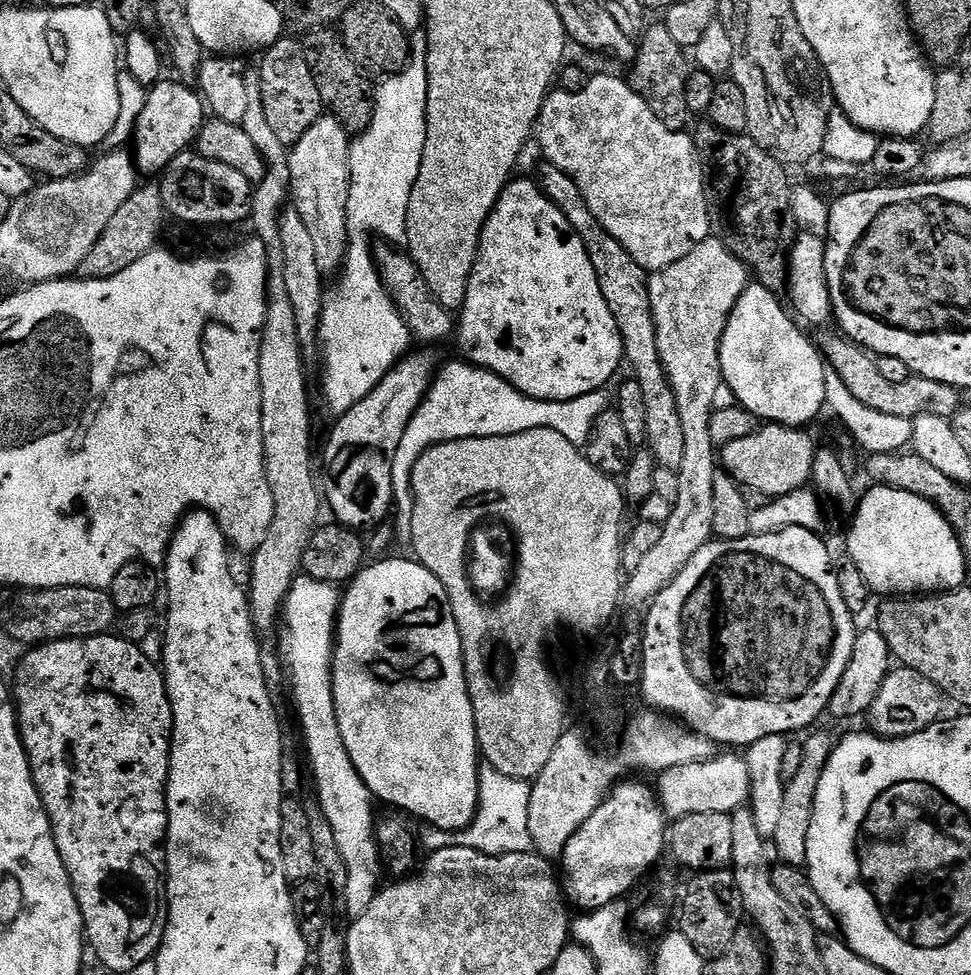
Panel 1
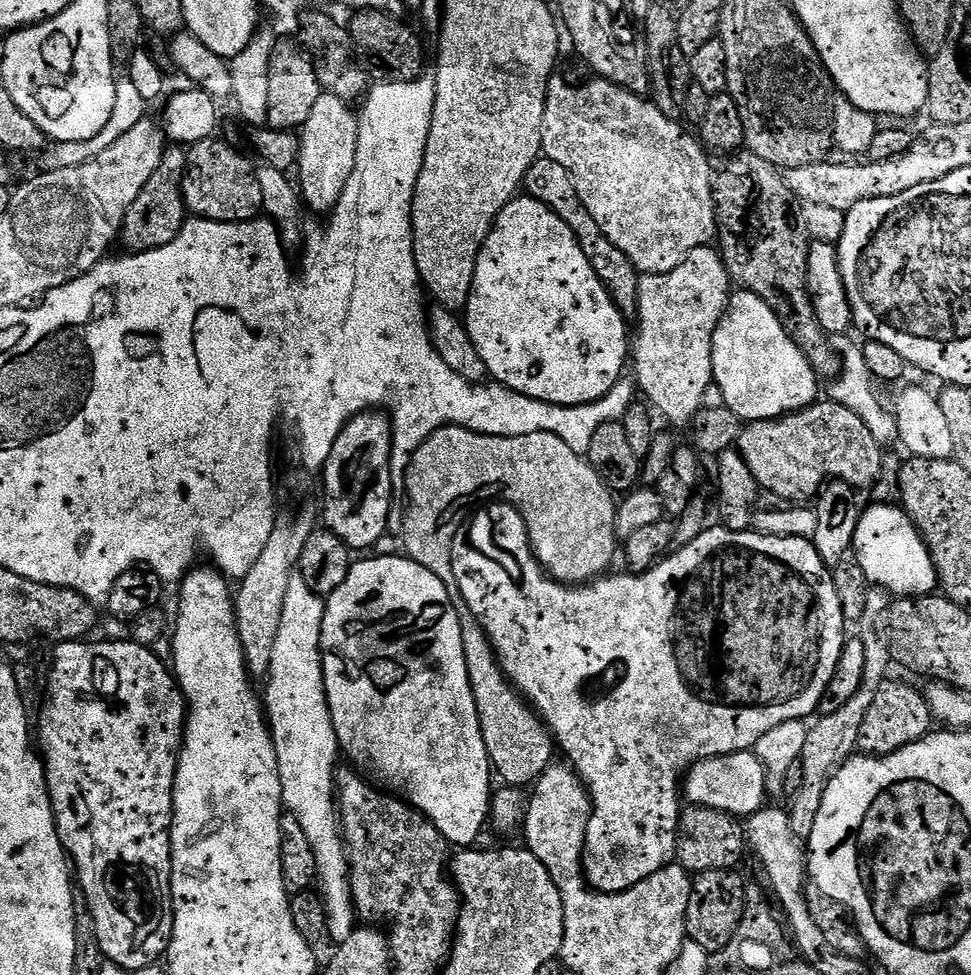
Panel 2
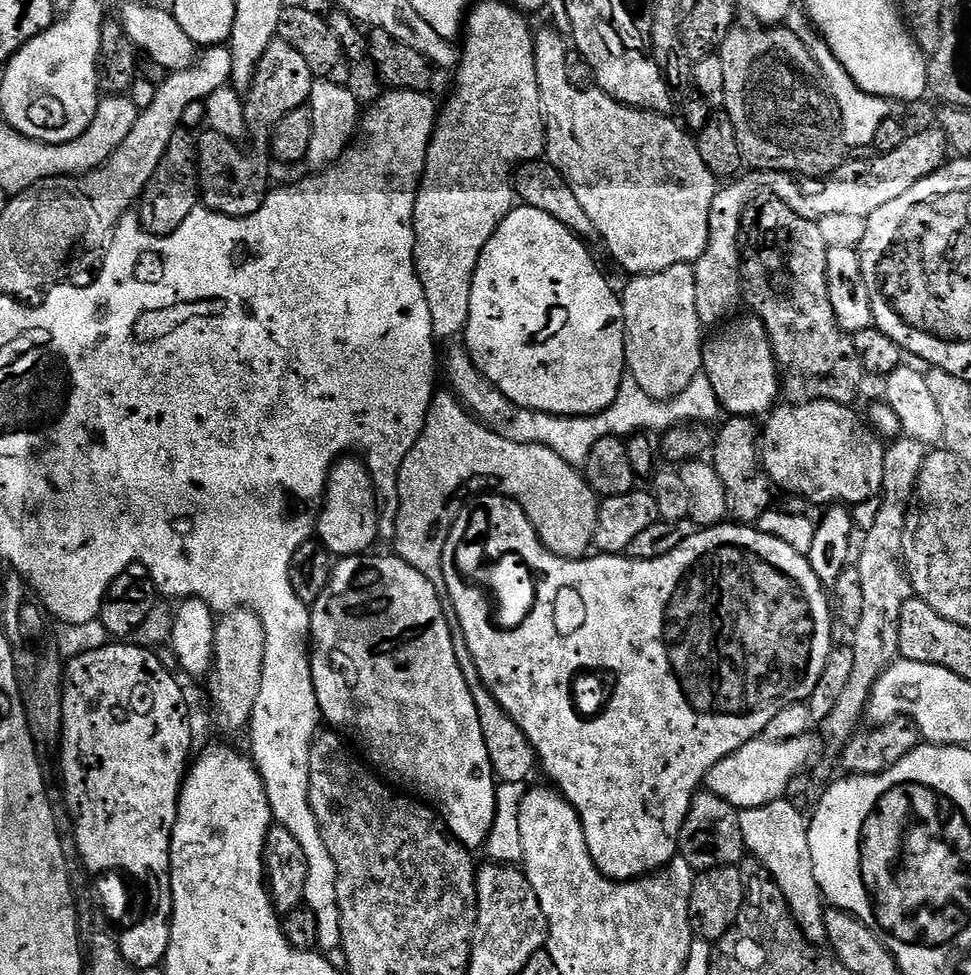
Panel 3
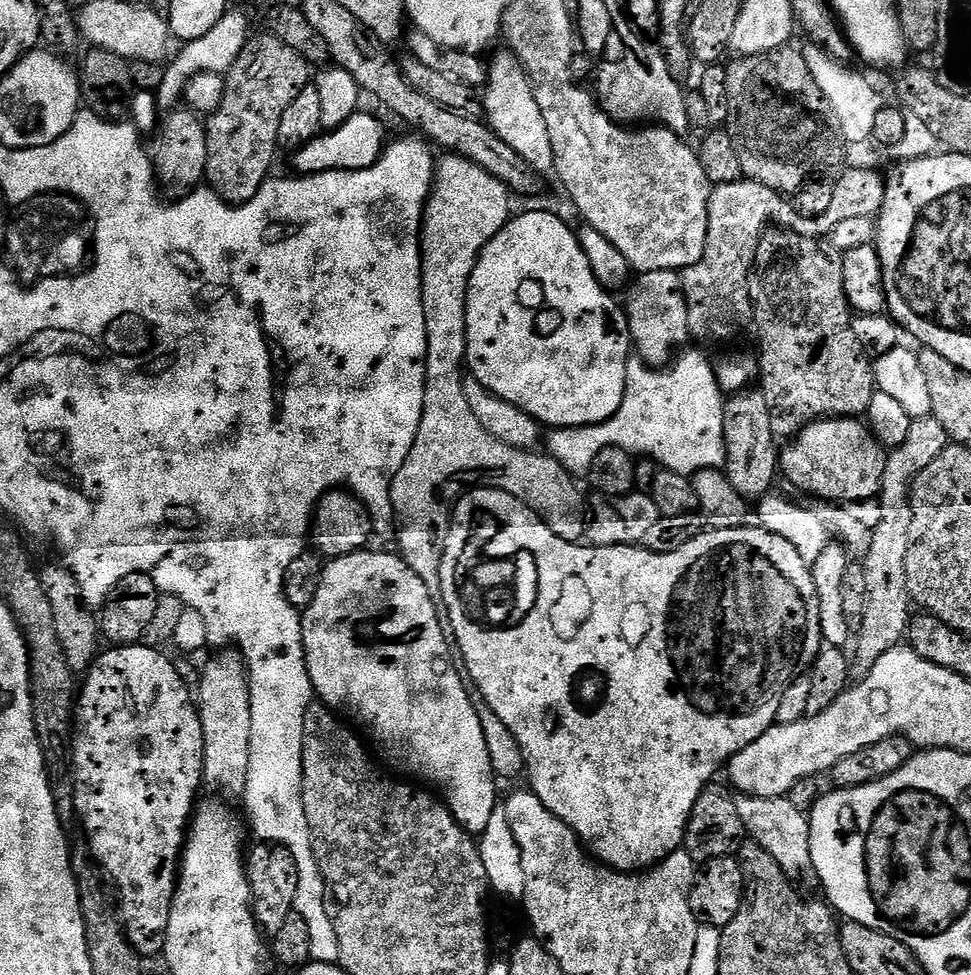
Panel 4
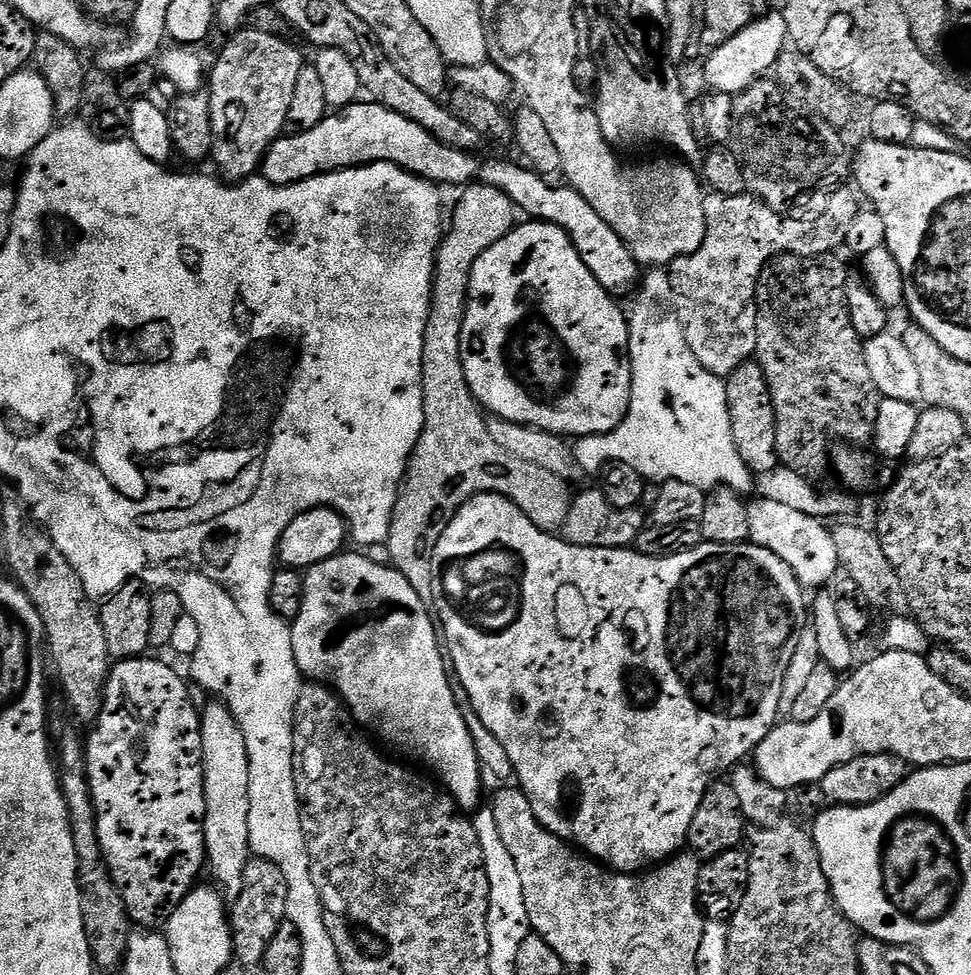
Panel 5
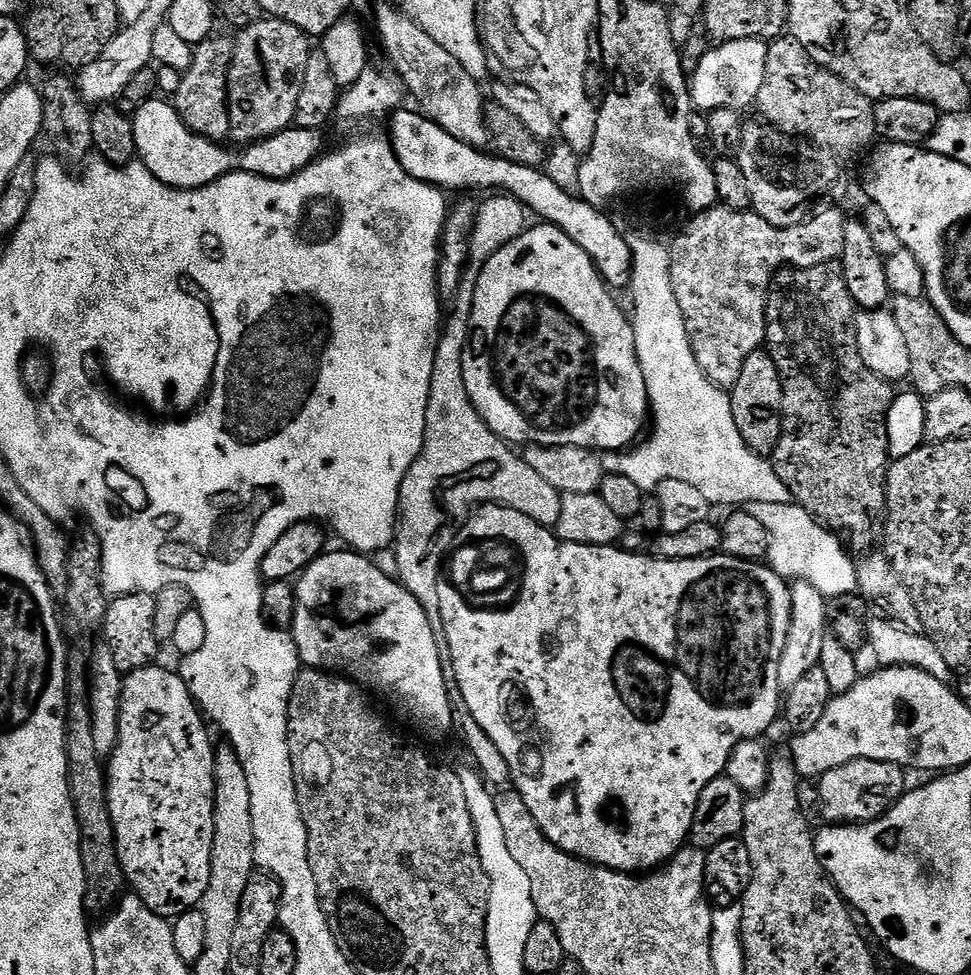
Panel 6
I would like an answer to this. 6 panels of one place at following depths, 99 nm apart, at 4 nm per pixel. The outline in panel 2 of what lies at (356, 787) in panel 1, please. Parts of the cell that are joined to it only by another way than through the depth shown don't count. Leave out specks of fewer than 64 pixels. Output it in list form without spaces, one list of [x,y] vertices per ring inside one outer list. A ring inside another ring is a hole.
[[[293,574],[290,578],[290,584],[286,590],[286,598],[284,599],[284,609],[282,610],[282,624],[278,626],[278,642],[274,642],[274,658],[270,662],[270,670],[266,677],[268,689],[262,692],[262,707],[266,713],[268,729],[272,731],[272,741],[276,747],[276,757],[278,758],[278,774],[282,782],[282,804],[286,809],[287,815],[298,818],[298,826],[302,826],[302,831],[306,833],[306,838],[310,838],[310,846],[314,850],[314,858],[316,859],[316,879],[318,881],[318,891],[324,899],[324,909],[328,911],[328,936],[337,945],[346,942],[346,938],[350,938],[350,934],[355,932],[358,927],[358,917],[356,915],[356,907],[352,905],[352,881],[350,879],[350,869],[348,866],[348,850],[344,847],[344,837],[338,819],[338,804],[334,797],[336,791],[336,774],[338,765],[336,765],[336,756],[341,755],[340,743],[336,741],[336,731],[332,725],[330,718],[330,706],[328,699],[324,693],[324,671],[322,670],[322,662],[320,661],[320,635],[322,634],[322,618],[324,617],[325,601],[313,594],[310,586],[304,584],[304,579],[298,574]]]

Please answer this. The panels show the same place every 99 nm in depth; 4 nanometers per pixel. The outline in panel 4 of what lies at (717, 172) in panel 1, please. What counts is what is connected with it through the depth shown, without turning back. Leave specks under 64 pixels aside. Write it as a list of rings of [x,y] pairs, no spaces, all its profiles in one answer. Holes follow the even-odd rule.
[[[779,226],[765,231],[760,238],[760,245],[756,251],[756,257],[752,263],[752,273],[748,275],[748,293],[752,299],[752,318],[754,329],[760,335],[760,356],[758,355],[758,391],[766,398],[766,406],[770,406],[770,426],[772,433],[778,438],[791,438],[797,436],[800,431],[815,420],[846,416],[849,418],[860,418],[865,415],[870,406],[870,398],[878,391],[876,377],[874,375],[874,364],[869,357],[864,355],[862,346],[858,346],[858,338],[854,338],[852,329],[852,317],[854,315],[848,306],[848,299],[842,282],[842,263],[832,256],[824,253],[824,248],[819,239],[803,236],[791,230],[785,230]]]

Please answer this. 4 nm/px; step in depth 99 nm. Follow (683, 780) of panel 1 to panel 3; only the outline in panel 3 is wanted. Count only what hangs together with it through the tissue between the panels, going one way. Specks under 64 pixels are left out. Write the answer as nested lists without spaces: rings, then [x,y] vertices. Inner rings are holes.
[[[811,735],[796,736],[792,740],[770,740],[757,738],[744,744],[734,754],[722,758],[708,772],[707,791],[718,794],[737,810],[766,806],[785,795],[790,780],[799,772],[805,771],[816,752],[816,744]]]

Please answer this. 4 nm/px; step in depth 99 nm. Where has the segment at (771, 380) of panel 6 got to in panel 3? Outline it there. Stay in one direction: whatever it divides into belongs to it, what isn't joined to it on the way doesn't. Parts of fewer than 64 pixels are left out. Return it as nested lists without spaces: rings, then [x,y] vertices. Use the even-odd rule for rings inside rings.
[[[732,416],[726,420],[712,441],[710,463],[718,478],[722,478],[722,486],[726,486],[729,517],[741,526],[752,526],[760,521],[762,514],[770,511],[774,502],[774,488],[764,465],[760,463],[757,425],[755,428],[752,425],[755,423],[747,416]]]

